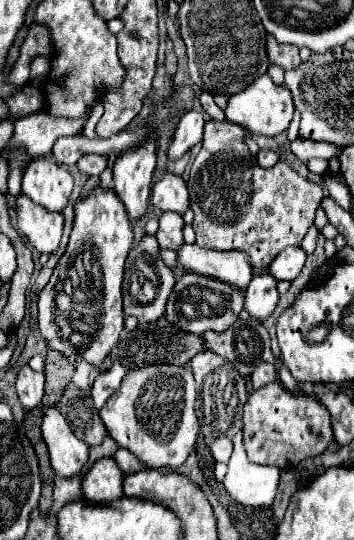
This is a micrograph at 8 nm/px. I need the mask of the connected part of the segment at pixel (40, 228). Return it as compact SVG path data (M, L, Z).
M18 195L16 213L18 229L28 237L38 253L54 253L58 249L64 225L62 213L52 213L32 203L26 195Z

